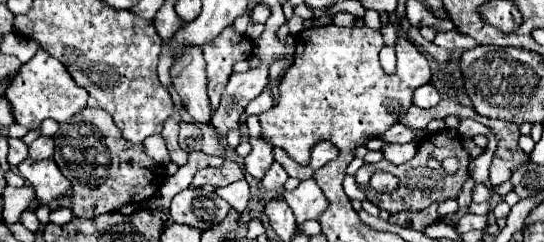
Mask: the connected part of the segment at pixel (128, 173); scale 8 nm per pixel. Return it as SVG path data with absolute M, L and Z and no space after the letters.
M86 107L72 121L60 123L54 145L52 159L72 181L72 211L76 217L94 219L96 215L116 211L124 203L138 205L150 199L166 179L164 167L144 155L142 145L126 141L110 115L102 109Z

